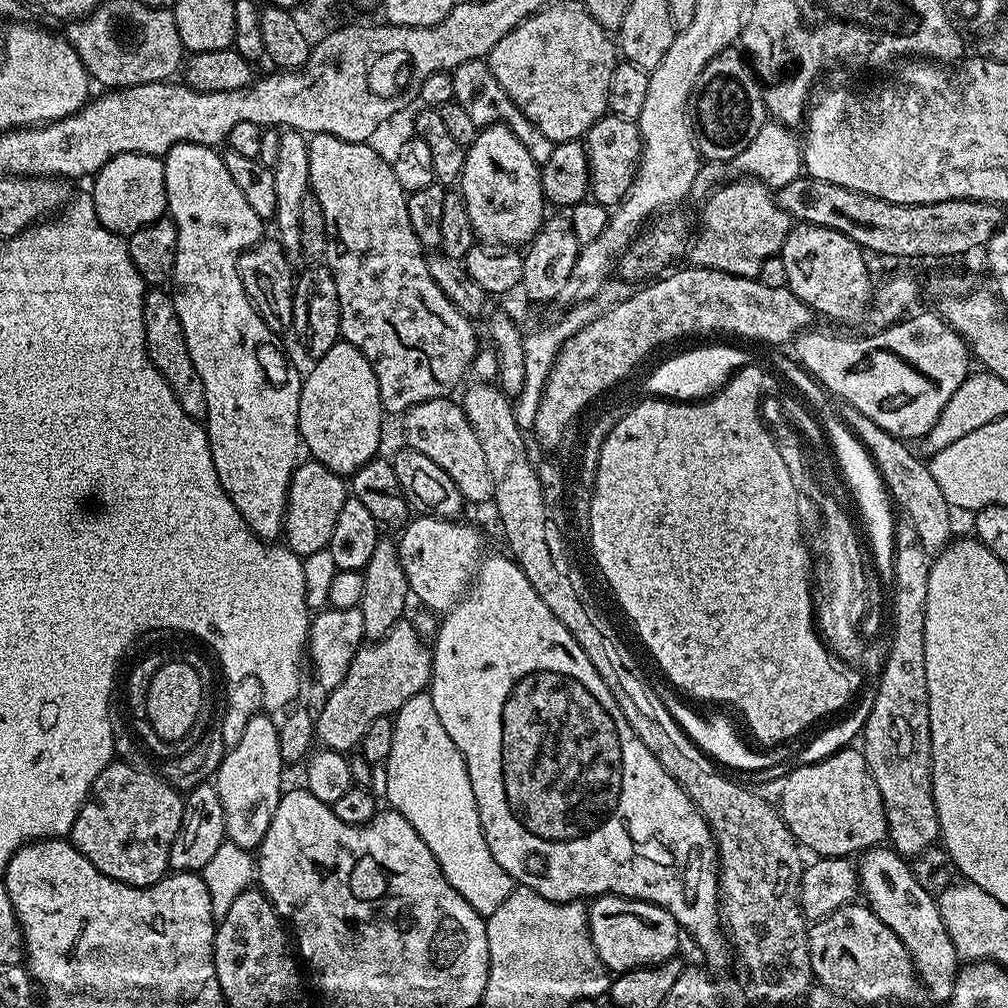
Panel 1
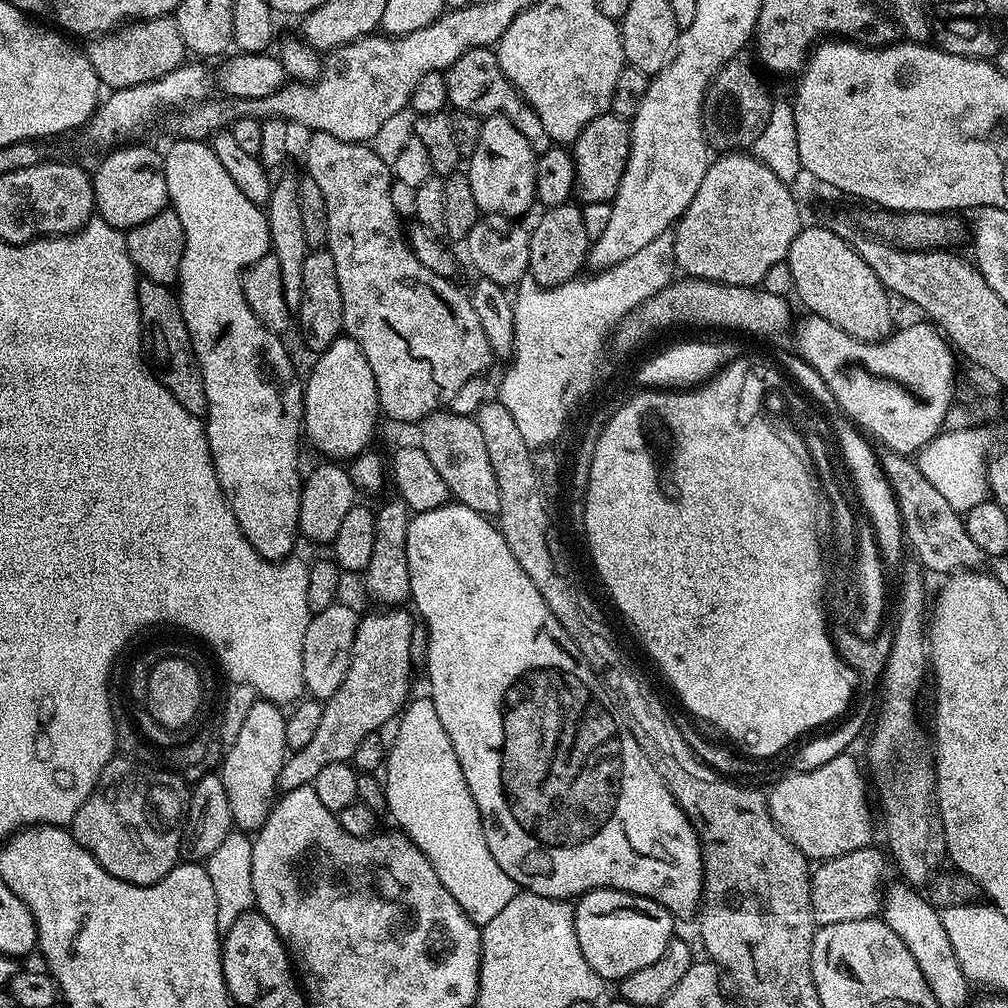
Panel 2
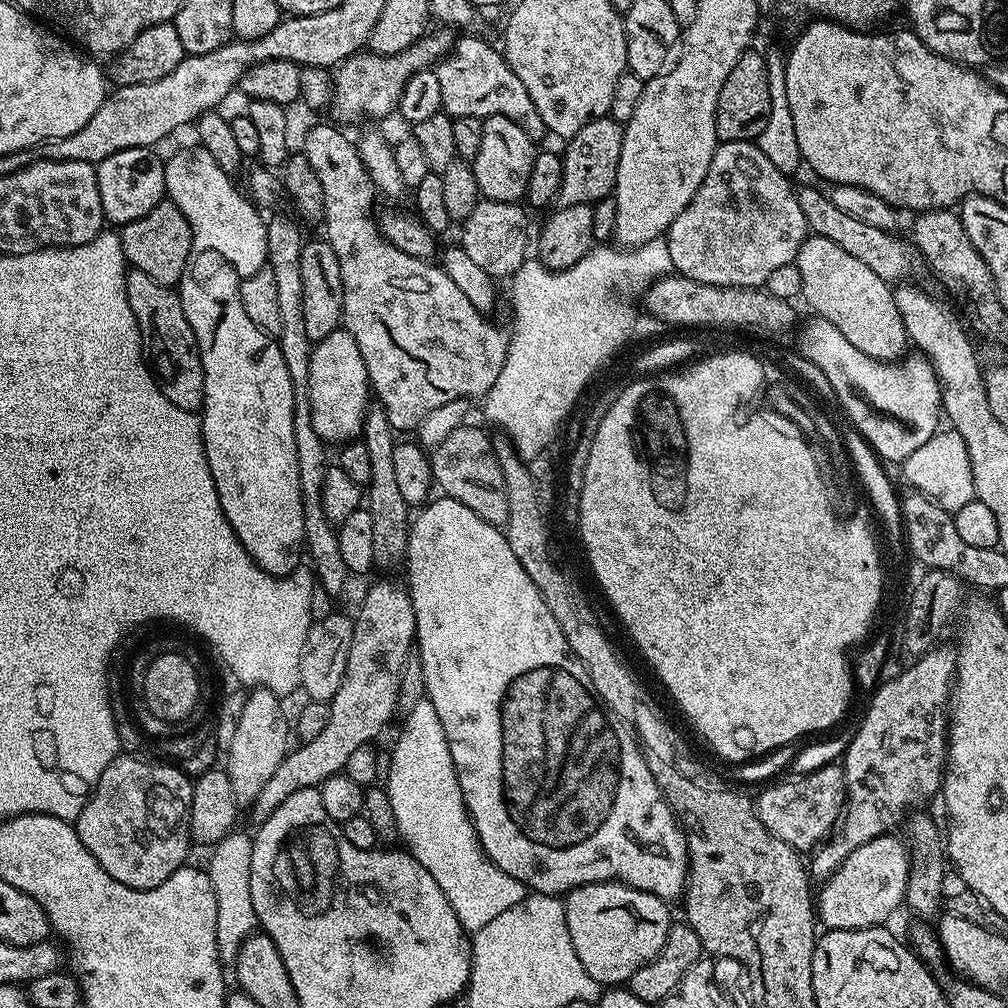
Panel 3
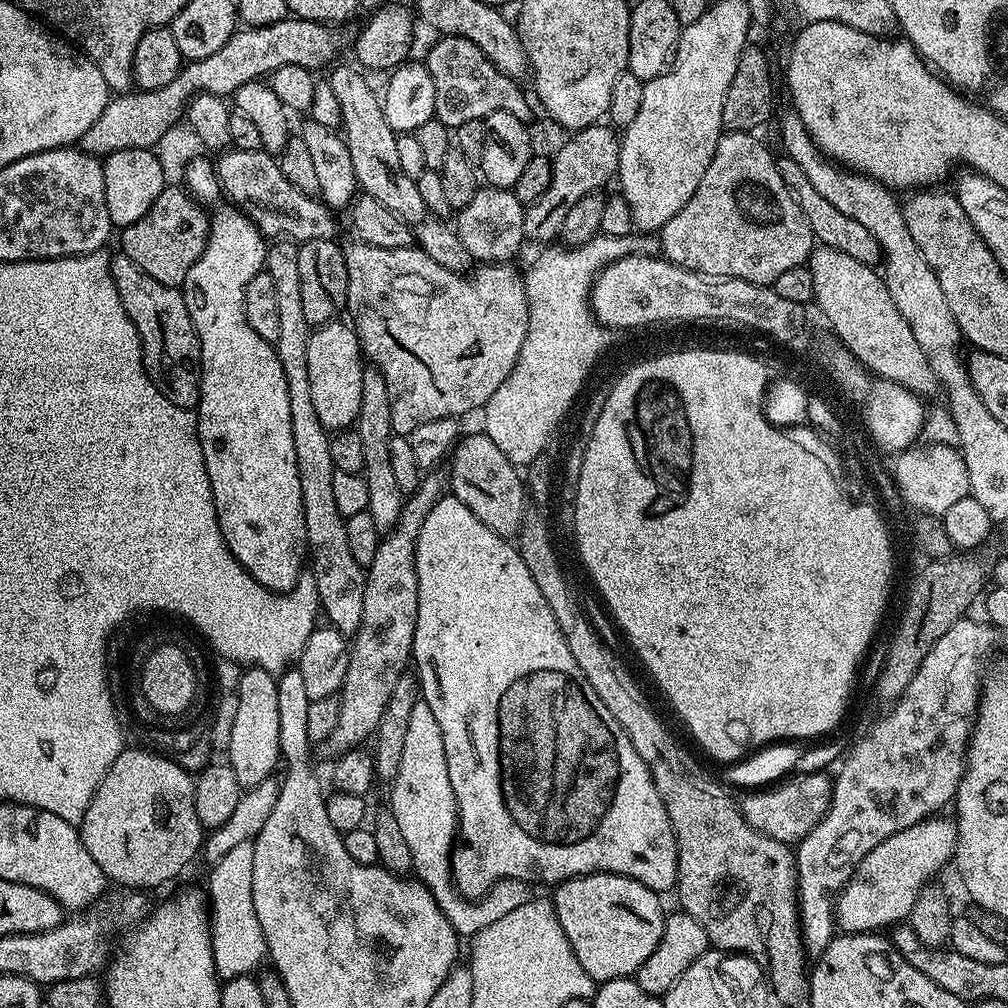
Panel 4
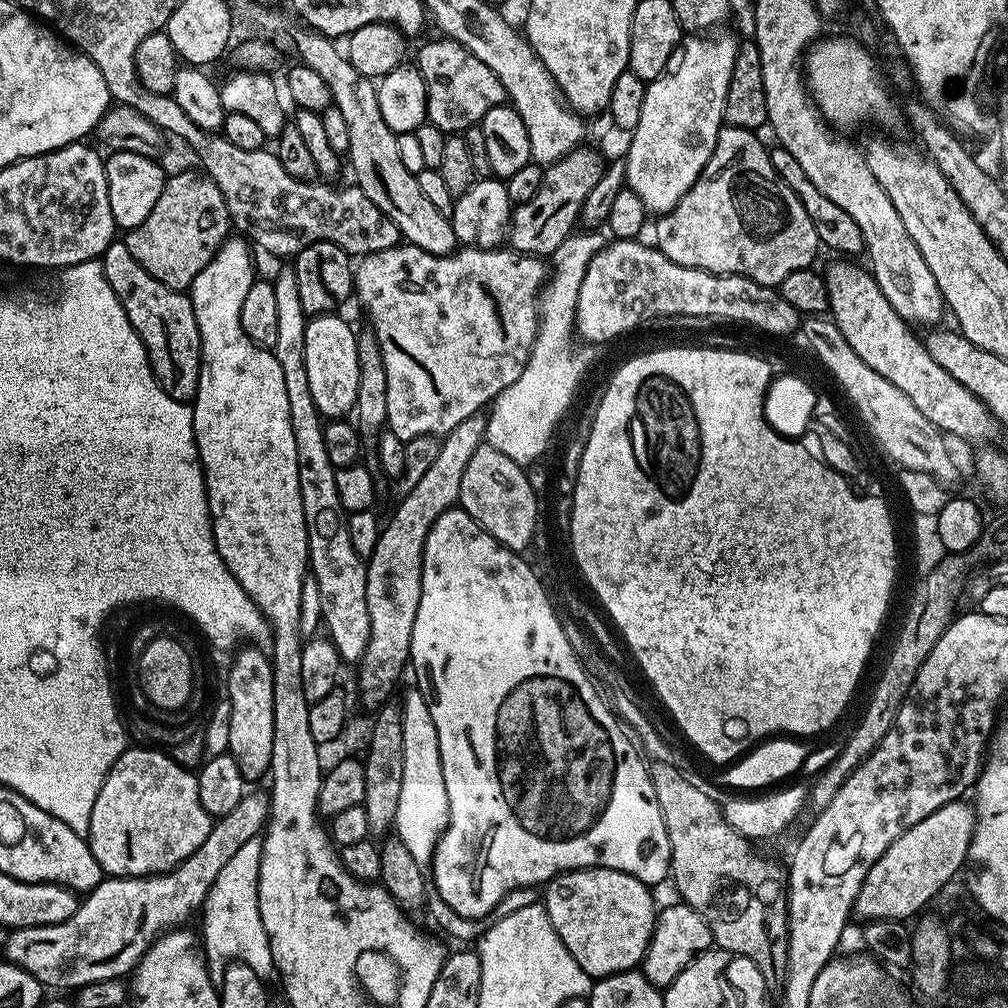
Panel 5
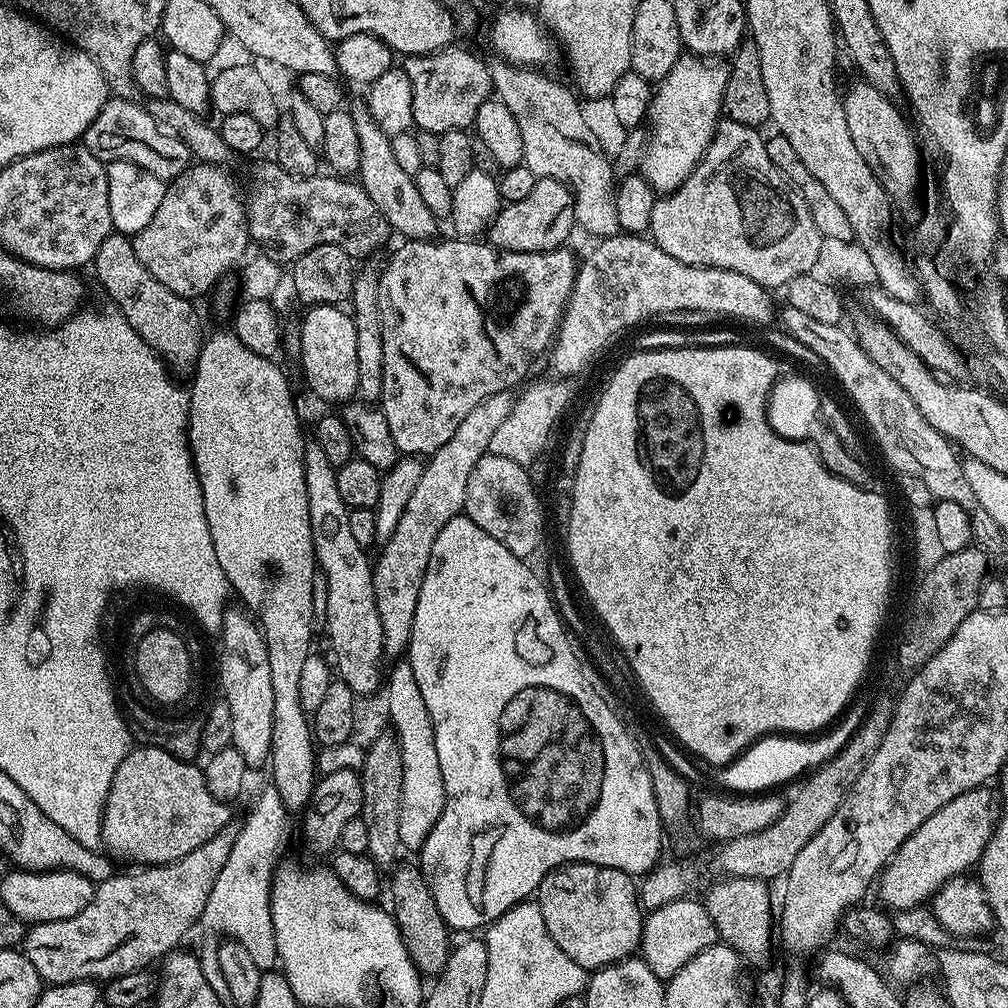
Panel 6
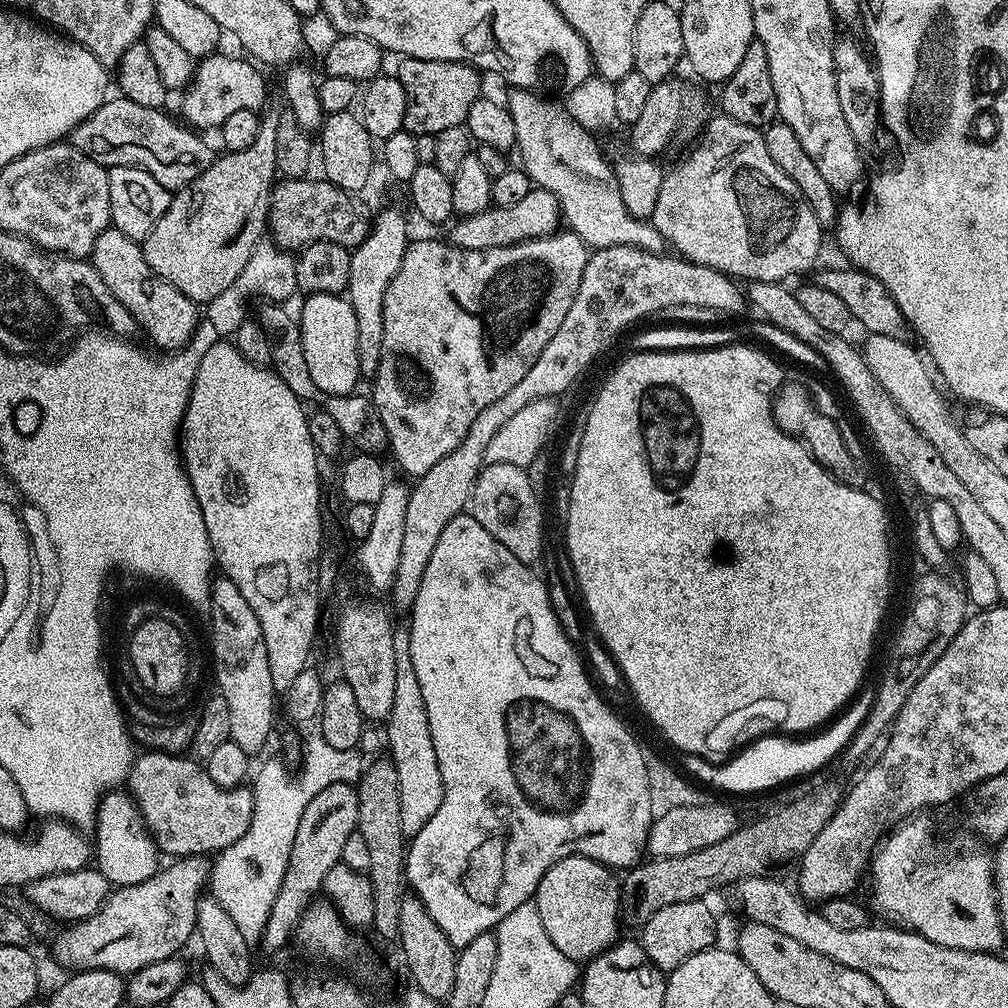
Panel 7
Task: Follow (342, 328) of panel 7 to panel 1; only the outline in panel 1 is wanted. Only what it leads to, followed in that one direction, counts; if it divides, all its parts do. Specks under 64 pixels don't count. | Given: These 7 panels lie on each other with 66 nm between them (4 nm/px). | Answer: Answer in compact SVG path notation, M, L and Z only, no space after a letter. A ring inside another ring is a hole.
M337 342L334 346L330 346L330 350L326 350L326 354L322 354L315 361L316 364L303 377L300 385L300 397L298 398L298 426L300 427L300 439L303 447L306 449L307 455L313 460L317 460L322 466L326 466L330 470L334 470L340 476L345 478L351 477L353 472L359 470L362 466L366 466L366 462L377 459L380 448L380 431L384 428L384 419L386 413L380 395L378 394L378 378L374 378L374 370L370 366L370 362L366 362L366 358L352 344Z

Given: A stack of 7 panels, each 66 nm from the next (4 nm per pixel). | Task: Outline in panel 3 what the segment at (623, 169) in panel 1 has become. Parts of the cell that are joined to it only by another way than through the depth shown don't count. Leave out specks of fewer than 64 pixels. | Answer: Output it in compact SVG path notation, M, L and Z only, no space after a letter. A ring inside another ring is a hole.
M611 115L591 120L578 134L567 141L562 151L562 178L560 179L559 203L563 206L575 204L594 205L613 195L618 174L620 147L624 141L624 129Z

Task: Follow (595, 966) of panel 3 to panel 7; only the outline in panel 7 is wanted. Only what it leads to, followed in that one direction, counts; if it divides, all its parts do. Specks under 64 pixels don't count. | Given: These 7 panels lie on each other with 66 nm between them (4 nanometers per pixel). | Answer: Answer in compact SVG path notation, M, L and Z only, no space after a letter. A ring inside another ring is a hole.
M585 856L562 858L562 862L554 862L554 866L542 874L542 882L538 882L534 897L538 918L542 918L546 934L550 934L550 942L554 942L566 958L587 962L617 943L622 917L621 881L618 876L616 880L616 876L607 864L599 864Z

